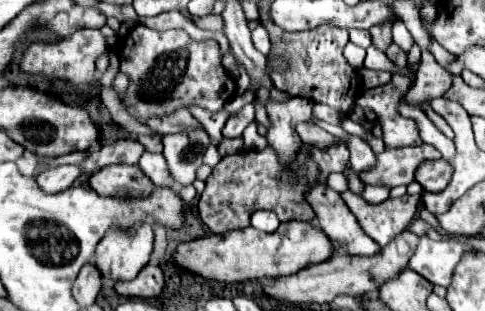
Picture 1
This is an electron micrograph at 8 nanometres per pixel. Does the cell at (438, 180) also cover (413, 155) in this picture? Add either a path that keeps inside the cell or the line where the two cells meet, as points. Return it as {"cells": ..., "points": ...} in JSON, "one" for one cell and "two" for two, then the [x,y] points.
{"cells":"two","points":[[415,181],[416,170],[424,162],[430,160],[434,161],[443,159]]}

